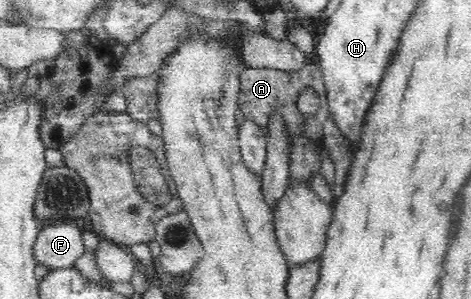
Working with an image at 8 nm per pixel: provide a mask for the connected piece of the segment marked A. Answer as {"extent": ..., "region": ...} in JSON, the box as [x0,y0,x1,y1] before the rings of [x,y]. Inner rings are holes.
{"extent":[237,62,330,139],"region":[[[316,62],[292,72],[270,68],[247,68],[241,76],[241,94],[237,101],[240,117],[256,121],[264,132],[271,110],[278,109],[278,111],[282,111],[282,115],[286,119],[286,125],[288,125],[290,139],[297,133],[303,133],[310,139],[322,138],[324,122],[327,122],[330,115],[323,72]],[[306,88],[310,88],[312,92],[316,92],[316,96],[319,96],[318,114],[314,114],[314,116],[304,116],[298,111],[298,96]]]}

